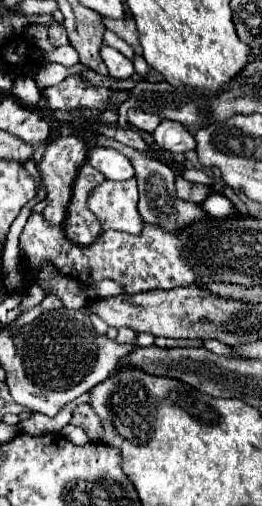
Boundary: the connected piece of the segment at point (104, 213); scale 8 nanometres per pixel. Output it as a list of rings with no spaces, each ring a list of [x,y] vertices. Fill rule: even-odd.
[[[136,178],[126,182],[102,182],[90,196],[90,210],[94,210],[104,230],[120,230],[138,234],[142,218],[138,214]]]

